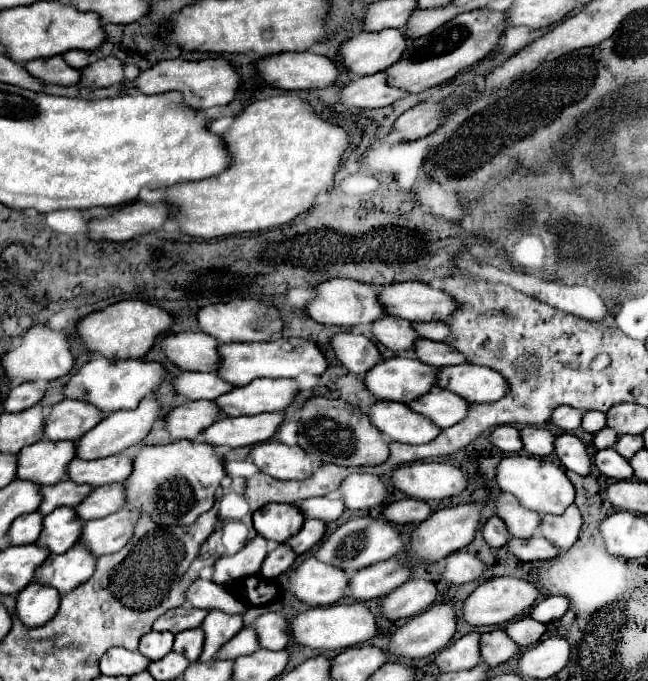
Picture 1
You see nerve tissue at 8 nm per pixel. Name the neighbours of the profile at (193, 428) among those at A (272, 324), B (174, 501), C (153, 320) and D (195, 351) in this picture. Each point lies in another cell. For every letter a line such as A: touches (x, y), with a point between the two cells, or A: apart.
A: apart
B: touches (185, 439)
C: apart
D: apart

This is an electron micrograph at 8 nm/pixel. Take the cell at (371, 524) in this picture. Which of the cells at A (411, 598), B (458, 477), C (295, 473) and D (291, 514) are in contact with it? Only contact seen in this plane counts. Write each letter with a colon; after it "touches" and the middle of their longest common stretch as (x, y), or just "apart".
A: apart
B: apart
C: apart
D: apart

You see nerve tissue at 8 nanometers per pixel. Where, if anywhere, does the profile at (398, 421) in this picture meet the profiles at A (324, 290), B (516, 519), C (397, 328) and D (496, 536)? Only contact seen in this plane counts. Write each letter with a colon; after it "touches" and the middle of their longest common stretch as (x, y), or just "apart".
A: apart
B: apart
C: apart
D: apart

